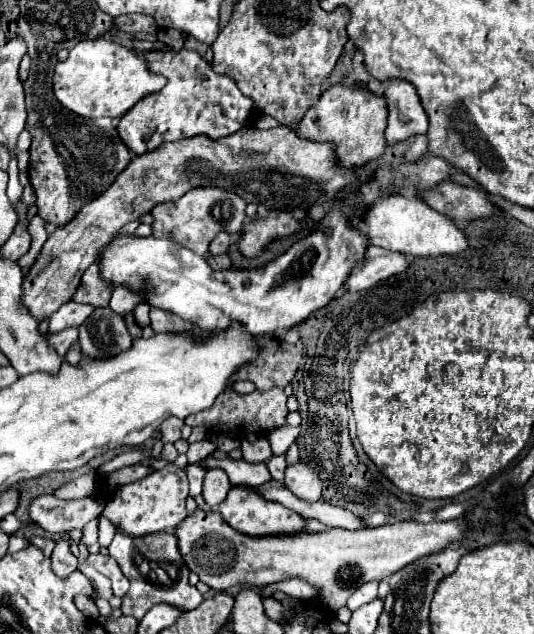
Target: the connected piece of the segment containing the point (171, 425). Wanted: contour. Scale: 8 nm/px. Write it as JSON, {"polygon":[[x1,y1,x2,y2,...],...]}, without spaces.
{"polygon":[[179,417,165,419,161,425,161,441,175,443,177,439,181,439,181,427,183,427,183,419,179,419]]}

